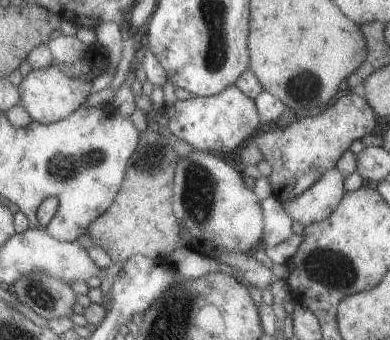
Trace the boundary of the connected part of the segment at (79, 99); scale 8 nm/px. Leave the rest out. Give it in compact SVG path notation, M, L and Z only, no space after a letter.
M53 64L40 70L32 70L20 82L20 105L26 108L33 121L48 125L79 110L88 100L92 92L92 81L84 76L70 78L60 69L59 65Z

